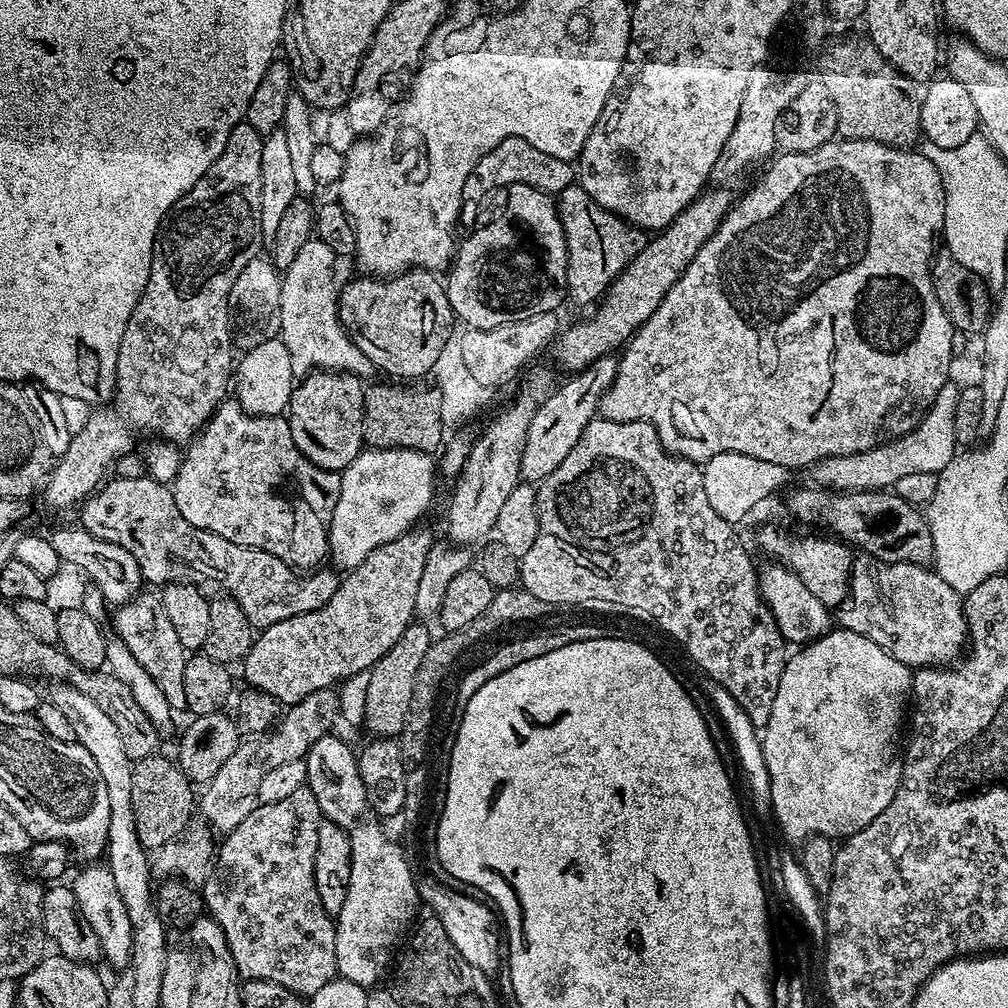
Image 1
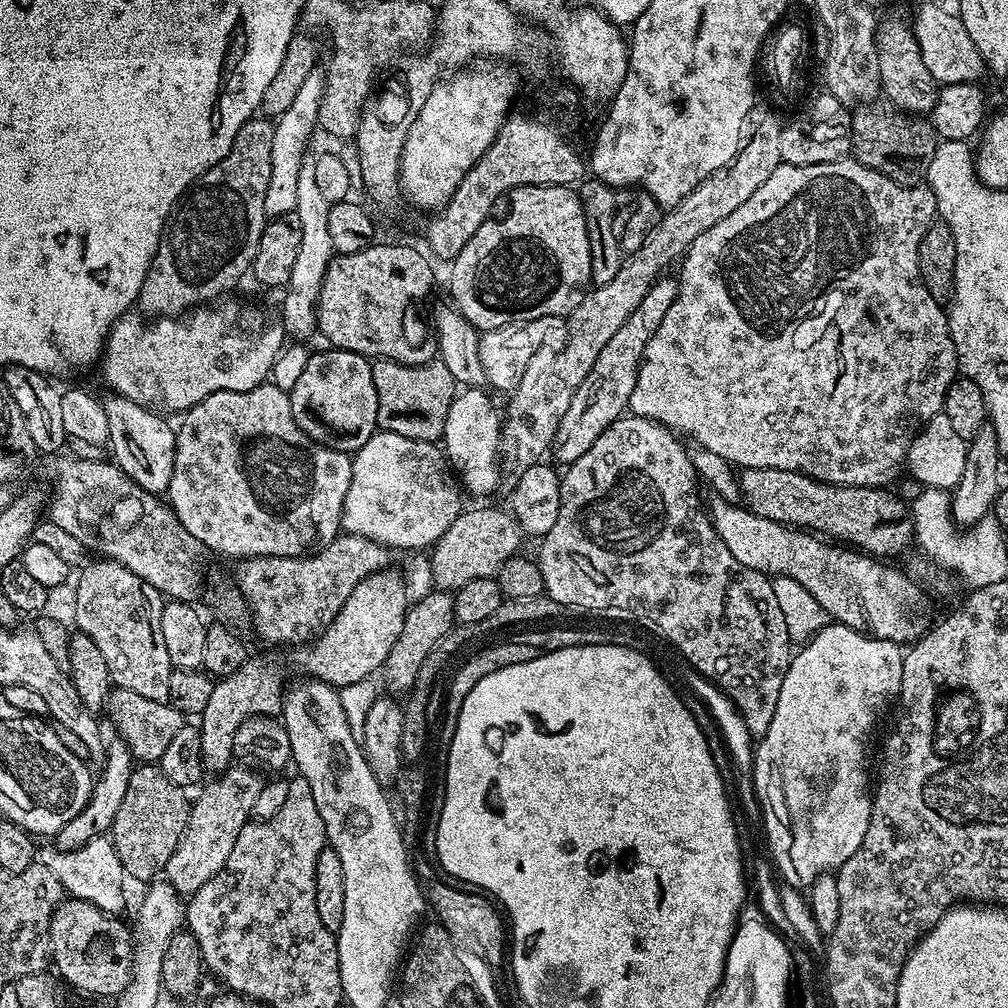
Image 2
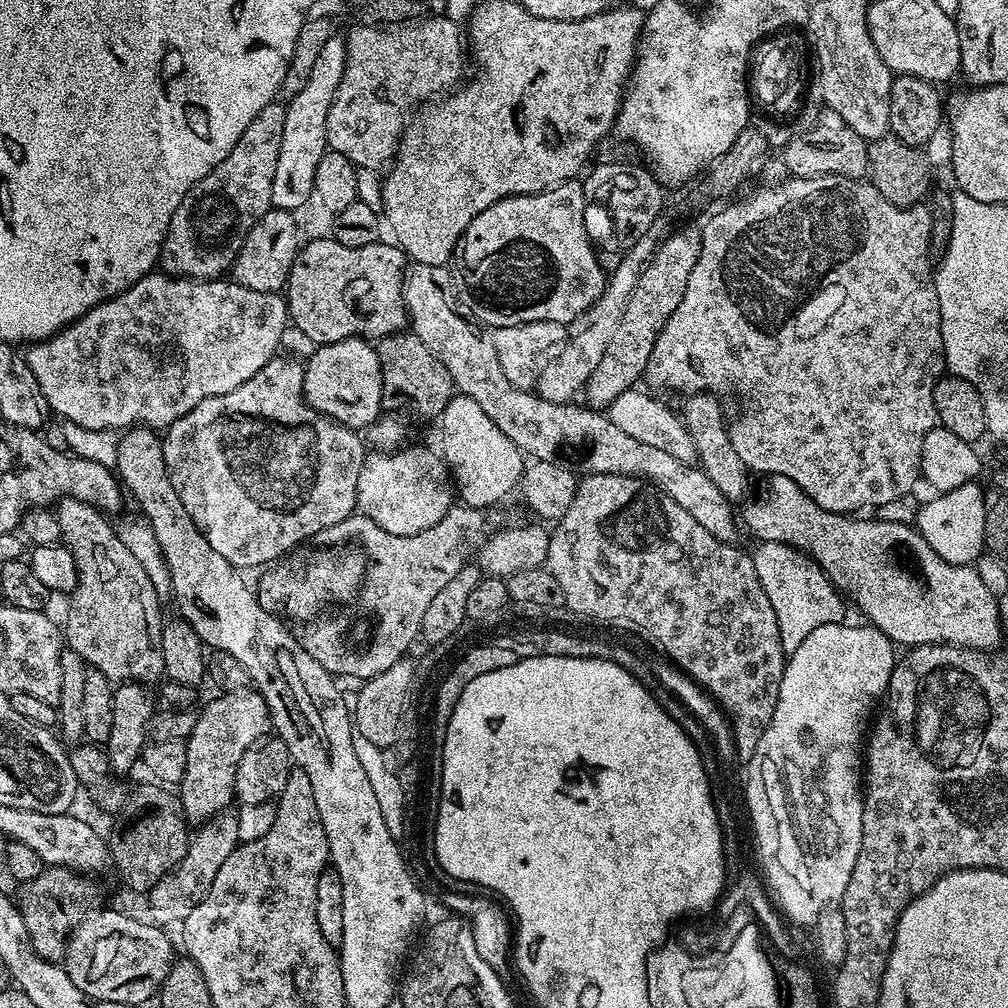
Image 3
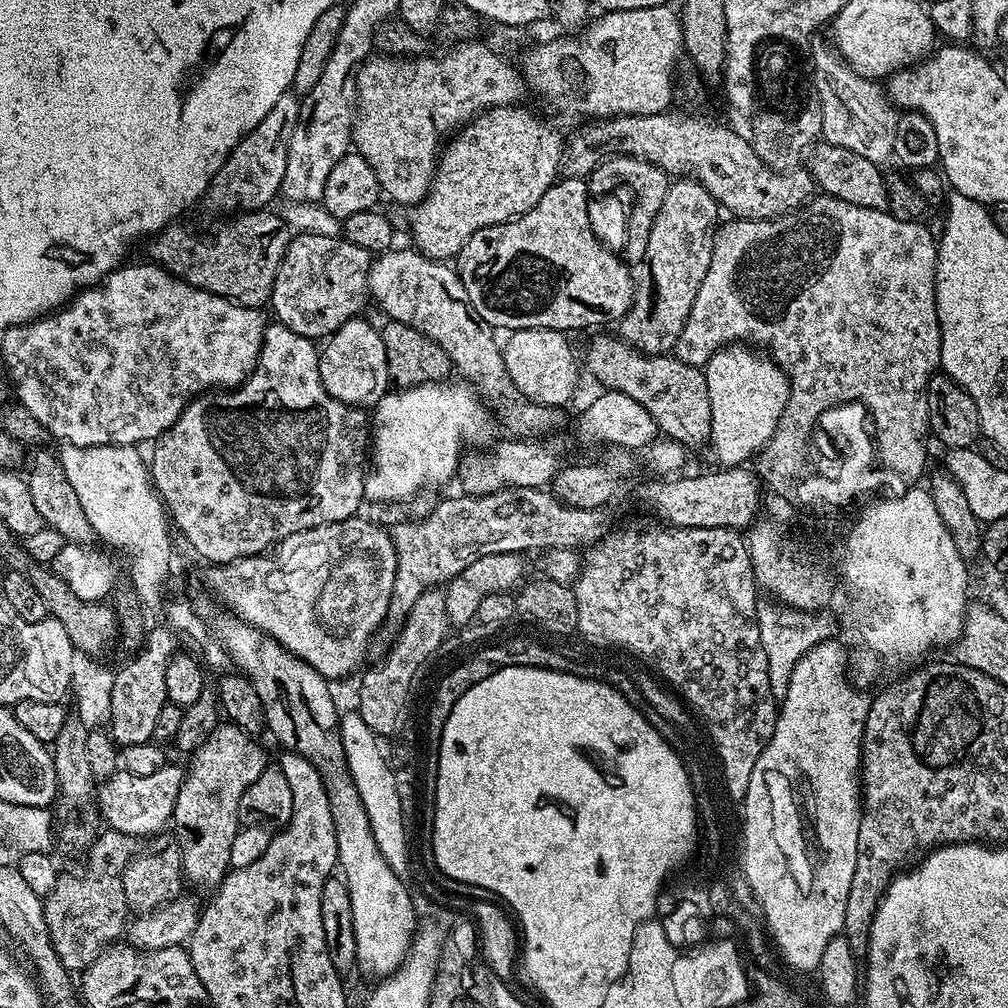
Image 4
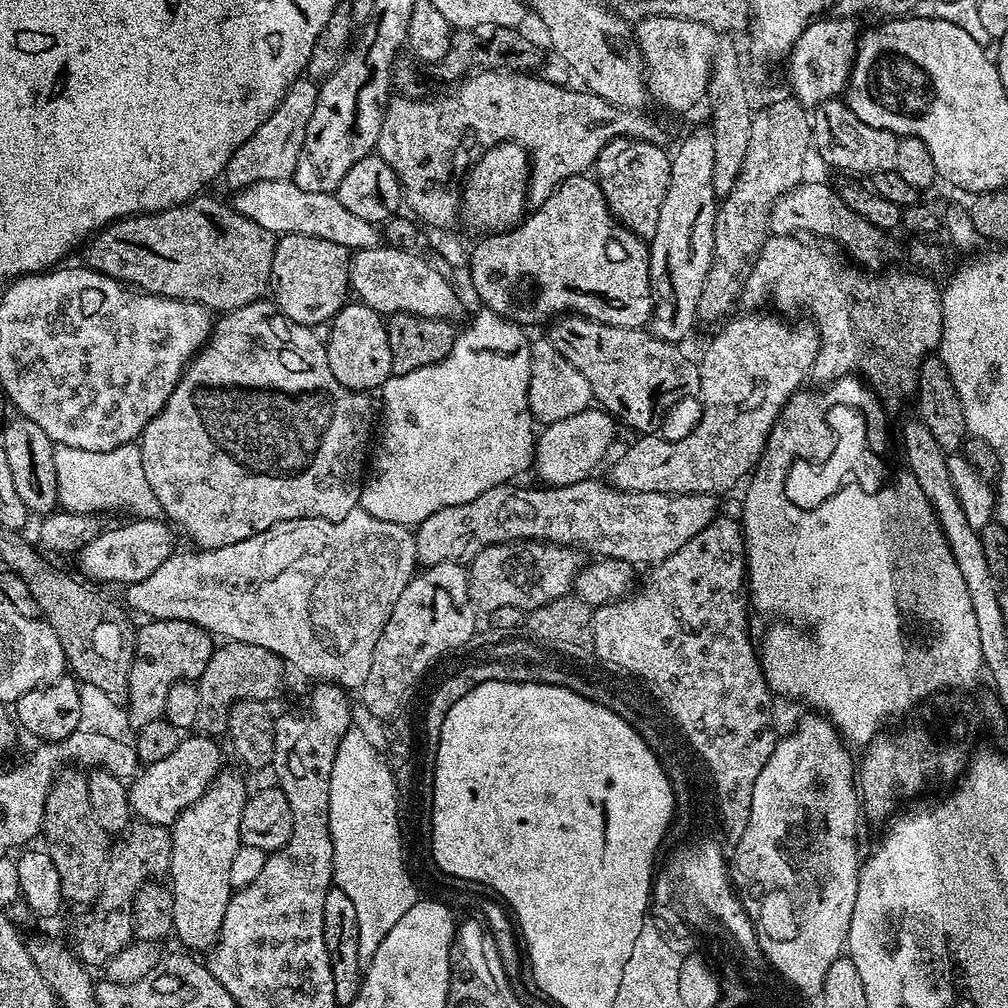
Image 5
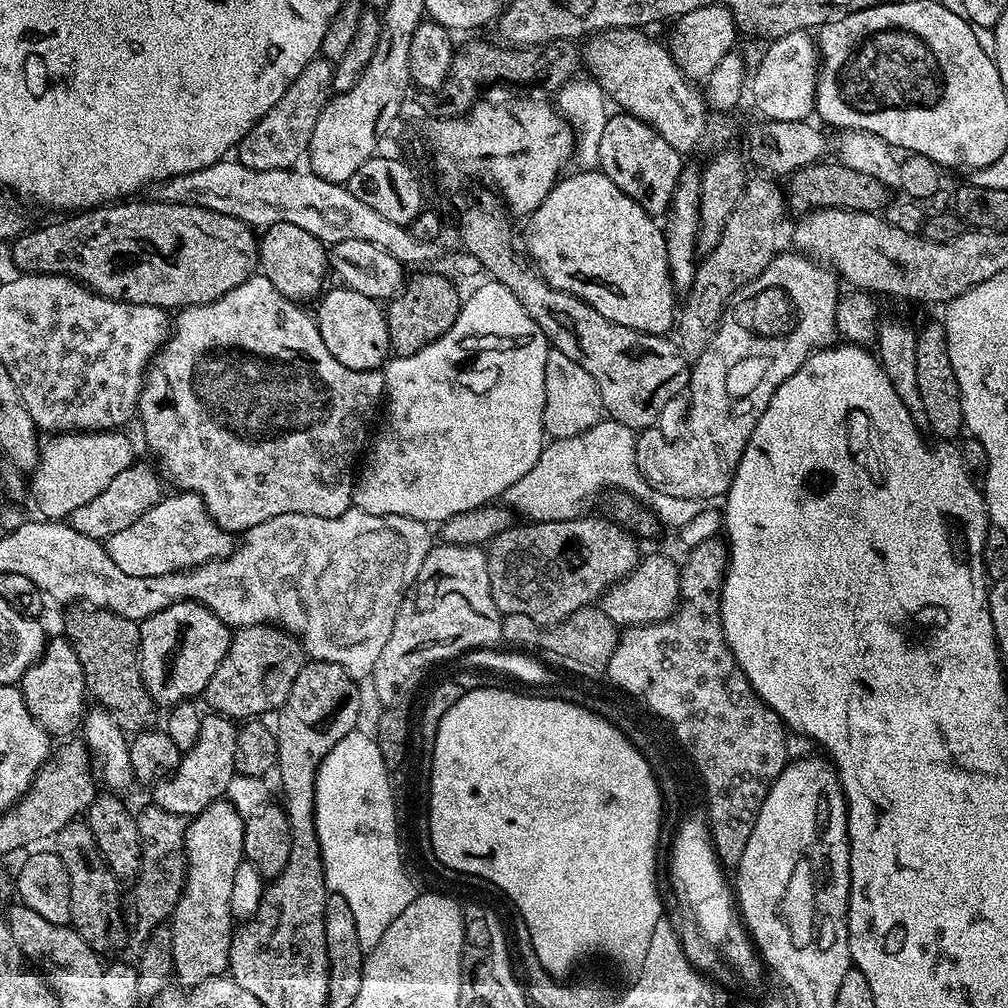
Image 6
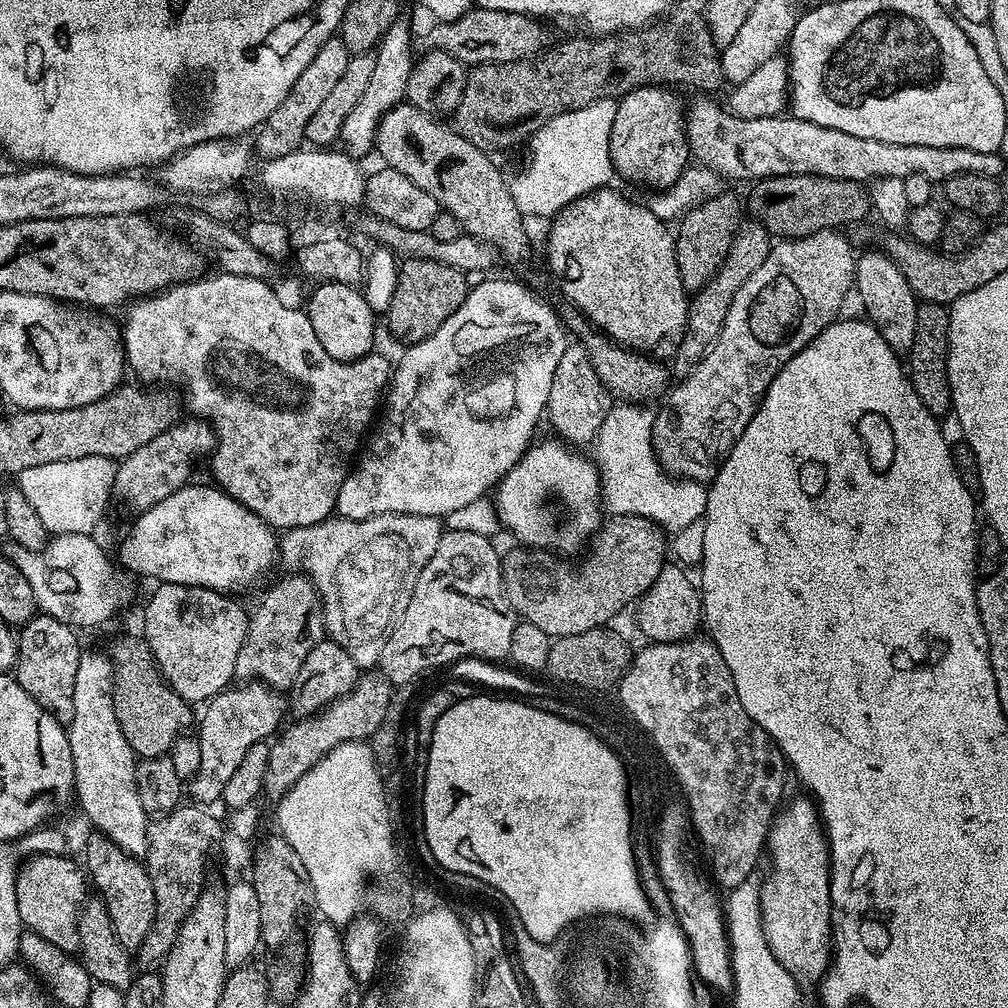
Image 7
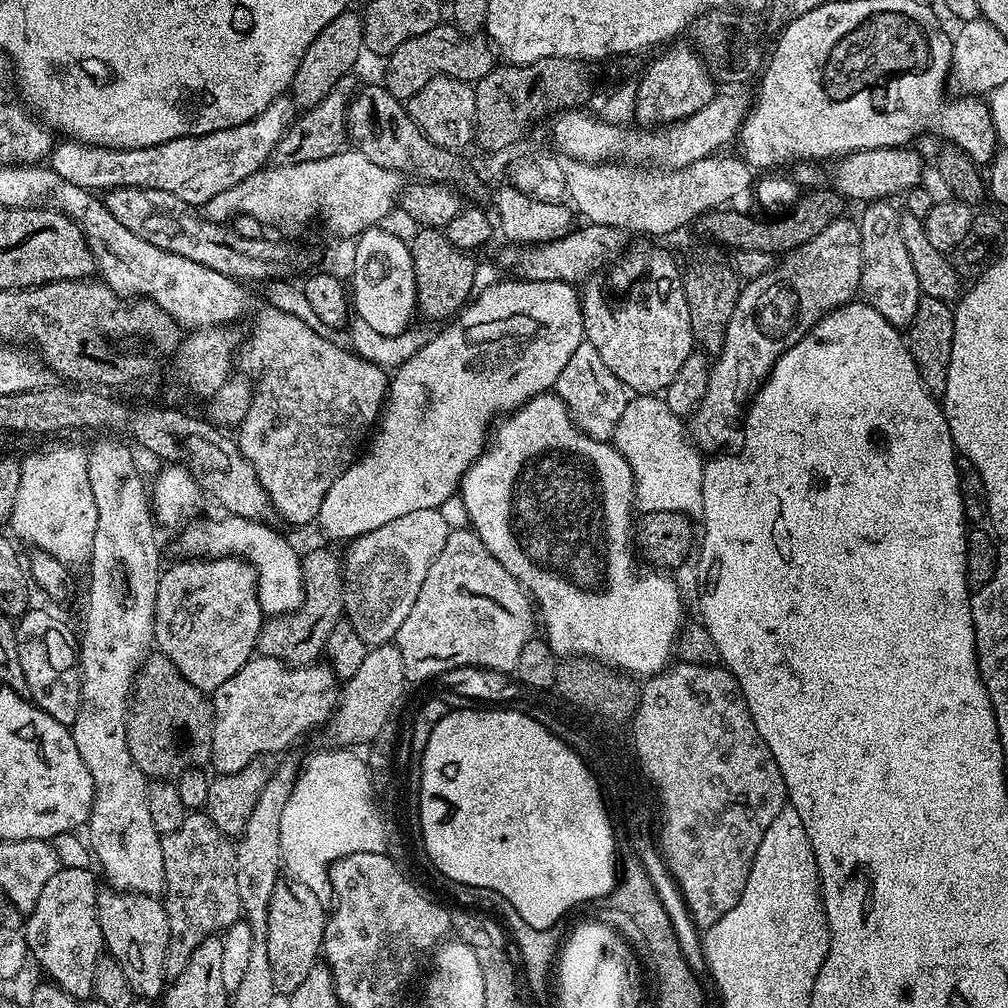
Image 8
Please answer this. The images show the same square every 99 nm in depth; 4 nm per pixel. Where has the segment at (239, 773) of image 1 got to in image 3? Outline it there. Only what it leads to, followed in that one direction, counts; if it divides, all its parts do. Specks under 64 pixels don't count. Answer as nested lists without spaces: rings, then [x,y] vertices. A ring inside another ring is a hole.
[[[217,814],[212,819],[203,821],[197,827],[200,829],[191,833],[188,852],[181,858],[174,874],[165,875],[150,889],[152,908],[156,911],[157,916],[155,919],[161,925],[168,926],[171,920],[183,922],[188,917],[194,905],[210,890],[210,886],[214,882],[214,874],[218,874],[222,862],[226,862],[226,858],[230,858],[236,845],[241,843],[238,838],[236,816],[228,815]]]

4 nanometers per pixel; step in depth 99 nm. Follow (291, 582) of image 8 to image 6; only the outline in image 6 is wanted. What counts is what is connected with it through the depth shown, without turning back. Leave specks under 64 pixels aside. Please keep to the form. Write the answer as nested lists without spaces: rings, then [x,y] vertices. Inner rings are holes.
[[[177,491],[176,496],[165,495],[134,526],[126,526],[106,542],[110,558],[126,574],[135,576],[157,576],[171,572],[186,572],[200,564],[221,560],[229,556],[234,547],[233,533],[220,528],[210,518],[202,498],[193,492]]]

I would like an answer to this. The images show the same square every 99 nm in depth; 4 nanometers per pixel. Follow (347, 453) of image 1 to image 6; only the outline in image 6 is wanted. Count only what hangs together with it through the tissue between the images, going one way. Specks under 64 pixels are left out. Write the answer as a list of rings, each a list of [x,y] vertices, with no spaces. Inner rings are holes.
[[[335,286],[319,297],[314,319],[322,334],[322,342],[326,342],[326,350],[342,362],[342,366],[350,366],[350,370],[383,369],[390,356],[388,343],[388,317],[385,309],[377,301],[366,298],[366,294],[358,294],[358,290],[350,290],[343,286]]]

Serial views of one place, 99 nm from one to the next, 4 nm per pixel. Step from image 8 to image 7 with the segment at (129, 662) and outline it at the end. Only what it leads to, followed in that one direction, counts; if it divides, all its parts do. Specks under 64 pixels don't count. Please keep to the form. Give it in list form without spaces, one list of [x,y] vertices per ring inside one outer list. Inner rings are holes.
[[[85,651],[78,662],[78,675],[74,677],[74,718],[66,725],[76,774],[74,796],[77,801],[80,799],[80,808],[97,833],[112,839],[123,852],[144,858],[148,855],[150,817],[138,799],[138,757],[130,742],[126,742],[122,726],[118,726],[112,666],[111,659],[100,652]]]

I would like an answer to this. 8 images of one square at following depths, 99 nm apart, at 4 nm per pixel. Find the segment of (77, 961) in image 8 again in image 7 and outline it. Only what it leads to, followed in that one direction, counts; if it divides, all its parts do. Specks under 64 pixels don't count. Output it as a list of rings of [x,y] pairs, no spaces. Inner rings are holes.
[[[33,855],[16,873],[16,897],[21,925],[46,942],[54,943],[62,951],[72,954],[80,947],[79,918],[86,900],[86,872],[79,863],[76,865],[68,859],[67,855]]]

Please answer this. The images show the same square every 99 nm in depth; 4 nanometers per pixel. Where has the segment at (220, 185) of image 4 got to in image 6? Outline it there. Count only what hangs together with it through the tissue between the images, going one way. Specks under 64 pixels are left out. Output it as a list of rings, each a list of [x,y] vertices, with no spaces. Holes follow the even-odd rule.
[[[323,58],[312,60],[305,66],[302,74],[298,74],[294,82],[290,82],[286,94],[282,94],[282,98],[278,98],[270,111],[252,127],[250,134],[240,140],[238,159],[241,164],[250,170],[295,169],[299,165],[296,163],[305,159],[310,134],[314,134],[314,122],[318,122],[318,114],[322,114],[334,95],[333,67],[333,61]]]

